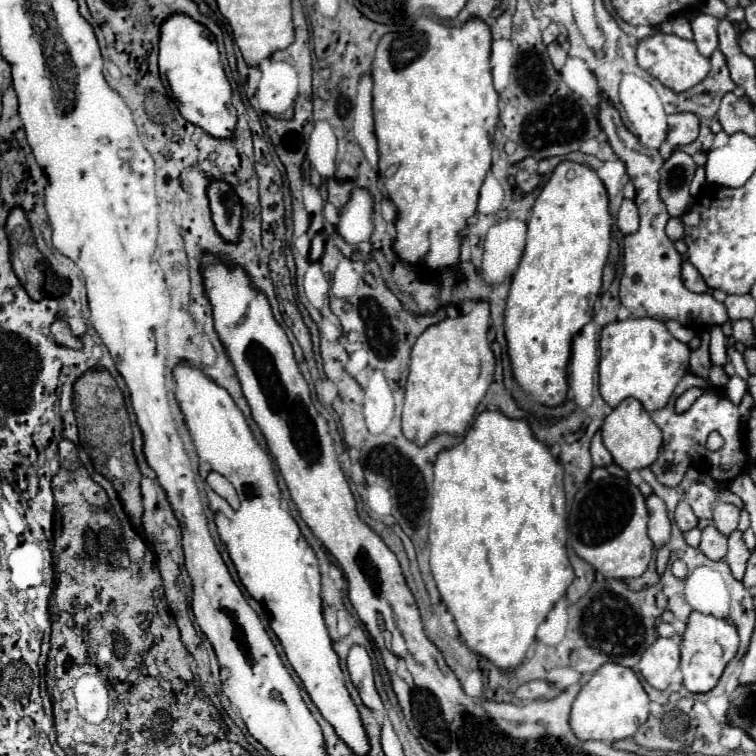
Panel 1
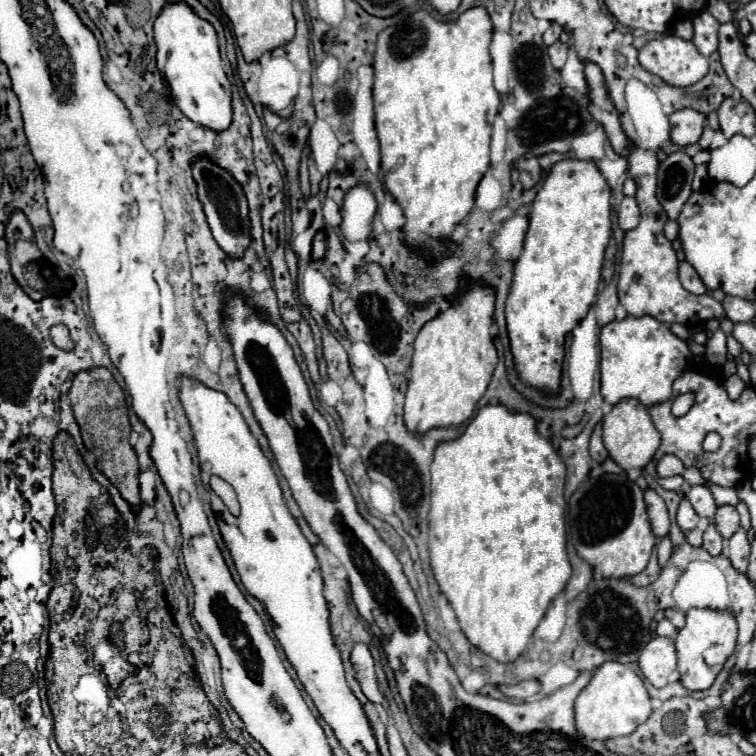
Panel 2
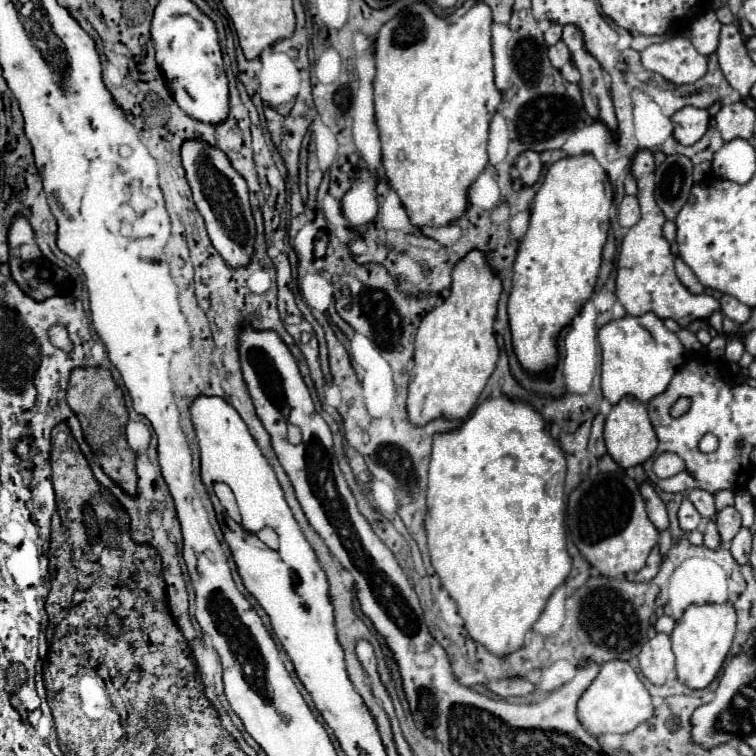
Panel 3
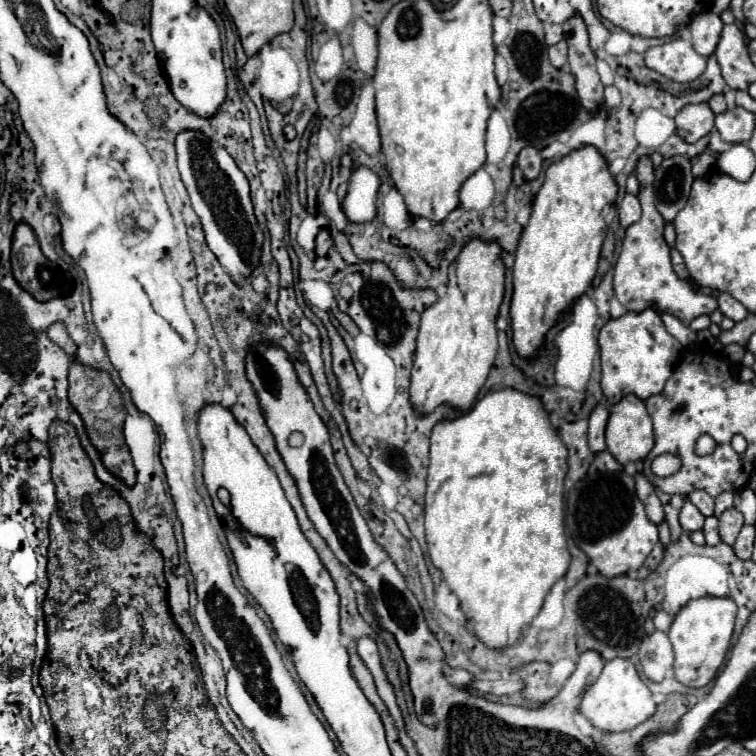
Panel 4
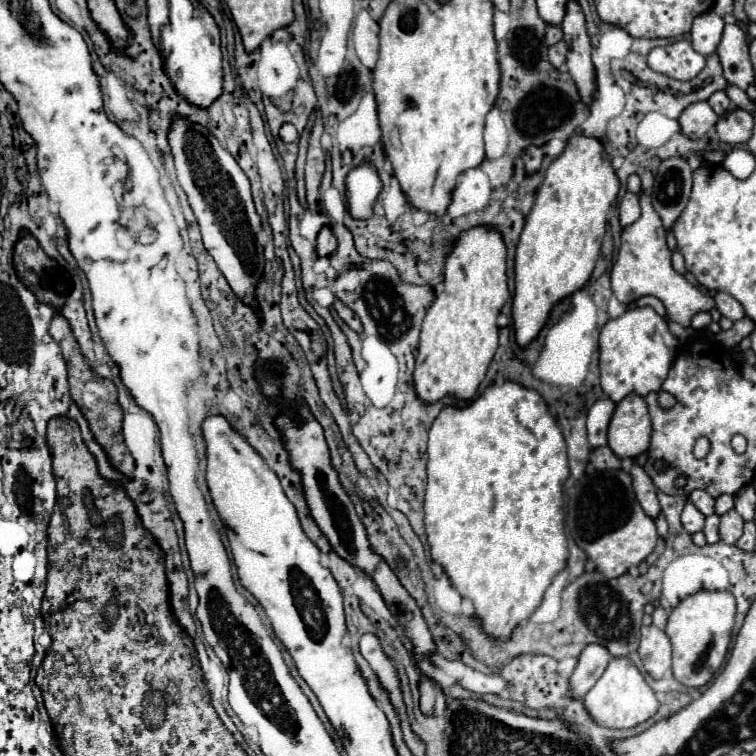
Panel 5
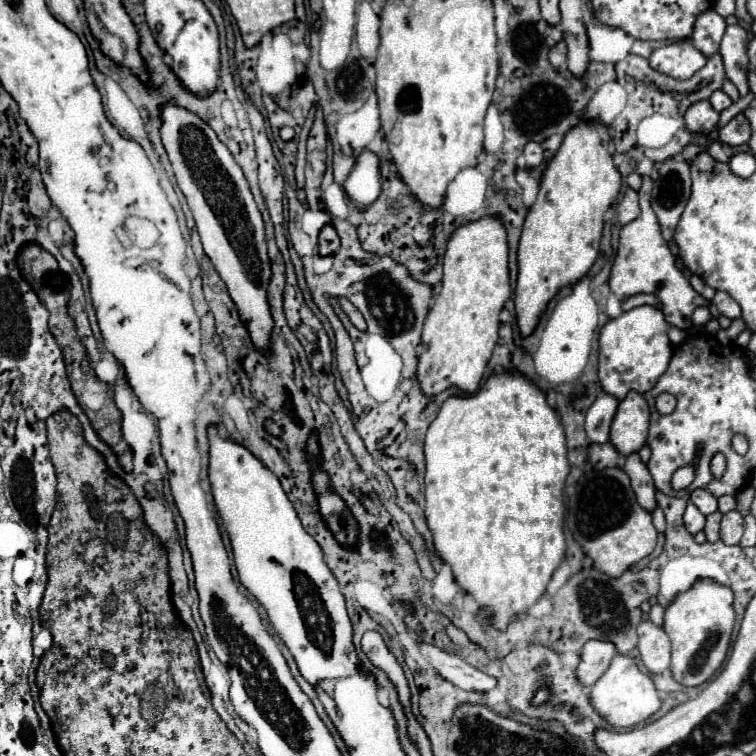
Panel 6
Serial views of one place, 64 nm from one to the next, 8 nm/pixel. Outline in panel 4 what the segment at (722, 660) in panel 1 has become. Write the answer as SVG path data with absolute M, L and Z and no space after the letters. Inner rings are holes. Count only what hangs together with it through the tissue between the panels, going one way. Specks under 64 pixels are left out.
M704 596L690 600L680 608L668 630L670 642L674 646L674 674L678 682L690 688L702 688L716 676L730 648L734 618L736 618L736 604L728 596L720 598Z

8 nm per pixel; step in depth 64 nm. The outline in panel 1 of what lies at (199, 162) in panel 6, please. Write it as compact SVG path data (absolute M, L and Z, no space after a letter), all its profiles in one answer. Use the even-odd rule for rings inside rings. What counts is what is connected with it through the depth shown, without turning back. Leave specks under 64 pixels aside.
M212 180L212 184L208 184L206 188L206 196L216 232L222 236L224 242L238 244L242 236L242 200L224 180Z

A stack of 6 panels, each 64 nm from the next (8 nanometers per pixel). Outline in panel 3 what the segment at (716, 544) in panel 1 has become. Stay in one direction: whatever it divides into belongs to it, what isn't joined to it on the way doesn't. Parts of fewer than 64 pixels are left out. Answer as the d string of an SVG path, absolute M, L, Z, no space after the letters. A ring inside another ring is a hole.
M710 520L708 522L708 526L706 526L706 530L704 530L704 544L708 546L708 548L712 548L712 550L716 550L718 546L720 546L720 534L718 534L718 530L716 530L716 522L714 520Z

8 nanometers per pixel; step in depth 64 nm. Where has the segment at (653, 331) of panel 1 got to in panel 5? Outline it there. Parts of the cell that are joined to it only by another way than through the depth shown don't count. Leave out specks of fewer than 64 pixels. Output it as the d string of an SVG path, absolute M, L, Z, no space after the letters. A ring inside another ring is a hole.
M650 306L632 308L620 318L608 320L599 334L598 343L600 384L614 402L620 402L630 392L640 396L658 392L678 348L678 340L672 336L668 322Z

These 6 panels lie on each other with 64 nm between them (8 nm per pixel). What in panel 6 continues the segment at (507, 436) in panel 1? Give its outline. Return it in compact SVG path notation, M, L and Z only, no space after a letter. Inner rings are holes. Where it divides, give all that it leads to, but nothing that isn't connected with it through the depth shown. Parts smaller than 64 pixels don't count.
M510 370L510 372L504 372L504 374L490 374L488 380L484 382L484 386L476 394L466 394L466 396L454 394L454 396L450 396L442 404L436 420L430 424L430 428L426 432L426 442L424 442L424 456L426 456L426 520L428 520L428 528L434 536L436 552L440 554L440 558L444 562L448 562L452 566L456 584L460 588L464 588L468 594L472 594L474 600L480 606L490 606L494 610L492 624L498 630L504 630L510 620L514 620L518 614L526 612L544 594L552 572L558 568L558 564L562 562L562 558L566 554L566 542L564 542L564 532L562 532L562 526L564 526L562 492L564 492L566 476L570 472L570 464L568 464L566 454L568 454L566 436L564 436L564 428L562 428L558 412L548 406L544 392L536 384L532 384L524 374L520 374L518 370Z

